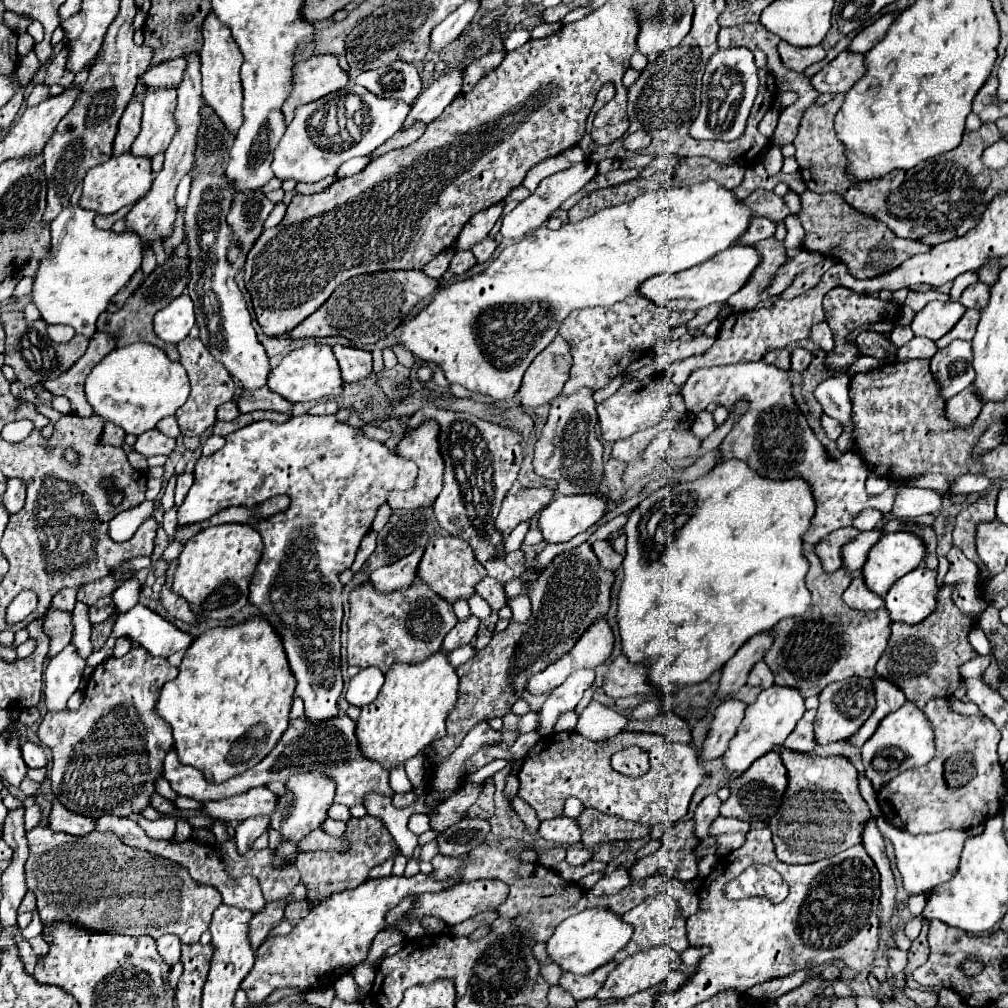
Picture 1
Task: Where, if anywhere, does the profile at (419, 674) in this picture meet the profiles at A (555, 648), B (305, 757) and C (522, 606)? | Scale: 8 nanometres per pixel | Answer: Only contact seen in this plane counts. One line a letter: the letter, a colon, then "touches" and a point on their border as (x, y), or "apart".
A: touches (451, 710)
B: touches (364, 752)
C: apart

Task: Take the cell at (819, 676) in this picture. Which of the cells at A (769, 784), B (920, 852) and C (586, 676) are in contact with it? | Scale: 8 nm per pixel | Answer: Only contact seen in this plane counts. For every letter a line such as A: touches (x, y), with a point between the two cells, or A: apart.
A: apart
B: apart
C: apart

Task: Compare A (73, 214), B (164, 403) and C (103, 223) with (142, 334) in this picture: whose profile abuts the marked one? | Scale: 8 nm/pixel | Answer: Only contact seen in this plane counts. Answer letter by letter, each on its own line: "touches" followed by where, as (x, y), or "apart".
A: touches (97, 319)
B: touches (143, 341)
C: apart

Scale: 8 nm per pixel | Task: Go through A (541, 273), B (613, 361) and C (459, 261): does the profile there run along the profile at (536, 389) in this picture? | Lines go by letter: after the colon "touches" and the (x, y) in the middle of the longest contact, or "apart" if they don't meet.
A: touches (531, 362)
B: touches (571, 357)
C: apart

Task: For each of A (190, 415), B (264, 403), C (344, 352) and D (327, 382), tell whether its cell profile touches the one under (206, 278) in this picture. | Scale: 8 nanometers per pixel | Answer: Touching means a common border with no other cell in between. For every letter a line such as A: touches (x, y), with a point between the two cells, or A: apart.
A: touches (215, 358)
B: touches (255, 390)
C: apart
D: touches (267, 377)

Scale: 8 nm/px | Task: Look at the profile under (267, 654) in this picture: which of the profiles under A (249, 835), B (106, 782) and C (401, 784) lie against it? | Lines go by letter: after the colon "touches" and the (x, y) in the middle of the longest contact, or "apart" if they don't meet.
A: apart
B: touches (158, 715)
C: apart

